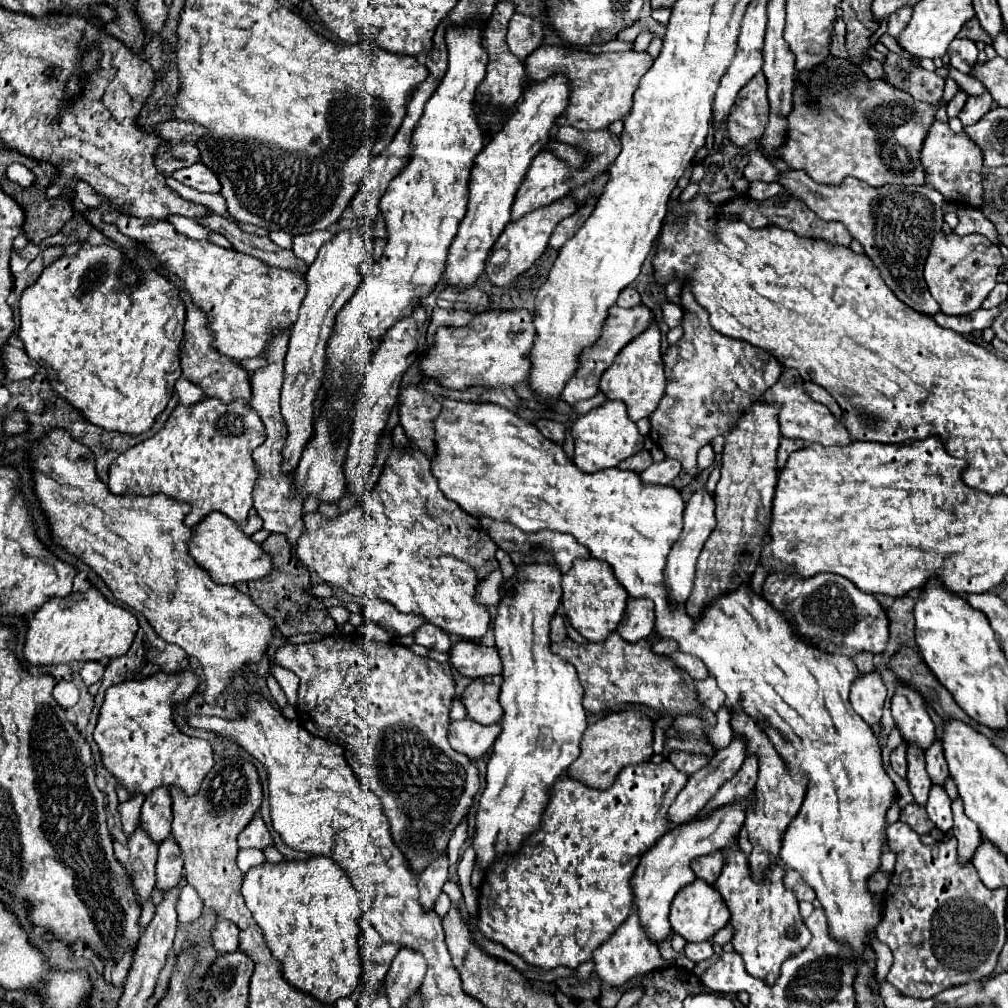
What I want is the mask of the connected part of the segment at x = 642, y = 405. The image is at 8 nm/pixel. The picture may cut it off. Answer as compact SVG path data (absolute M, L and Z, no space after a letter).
M651 321L651 325L639 337L635 337L619 351L615 363L603 373L599 389L607 395L607 399L621 399L627 405L629 417L633 421L649 417L655 411L665 391L665 375L663 375L663 359L661 359L661 329L657 321Z

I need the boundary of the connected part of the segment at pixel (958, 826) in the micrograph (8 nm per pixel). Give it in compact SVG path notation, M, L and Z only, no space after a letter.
M959 799L953 801L953 829L951 833L957 837L959 841L959 859L961 861L969 861L981 841L981 833L975 821L971 821L965 813L963 813L963 803Z

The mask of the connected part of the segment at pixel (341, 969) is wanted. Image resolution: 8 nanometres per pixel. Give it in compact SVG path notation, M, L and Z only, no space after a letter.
M319 855L303 861L293 859L281 863L265 861L245 873L241 893L257 925L263 929L267 947L271 949L273 957L281 961L283 975L293 987L317 997L325 1005L333 1005L337 999L349 997L355 991L363 973L363 963L359 957L363 899L347 873L341 871L331 857Z

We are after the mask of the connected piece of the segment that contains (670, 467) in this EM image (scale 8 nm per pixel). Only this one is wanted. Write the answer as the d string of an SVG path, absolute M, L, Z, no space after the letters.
M663 459L659 463L653 463L651 467L647 467L643 473L641 473L641 479L645 483L671 483L677 475L681 473L681 467L679 467L679 461L675 459Z

